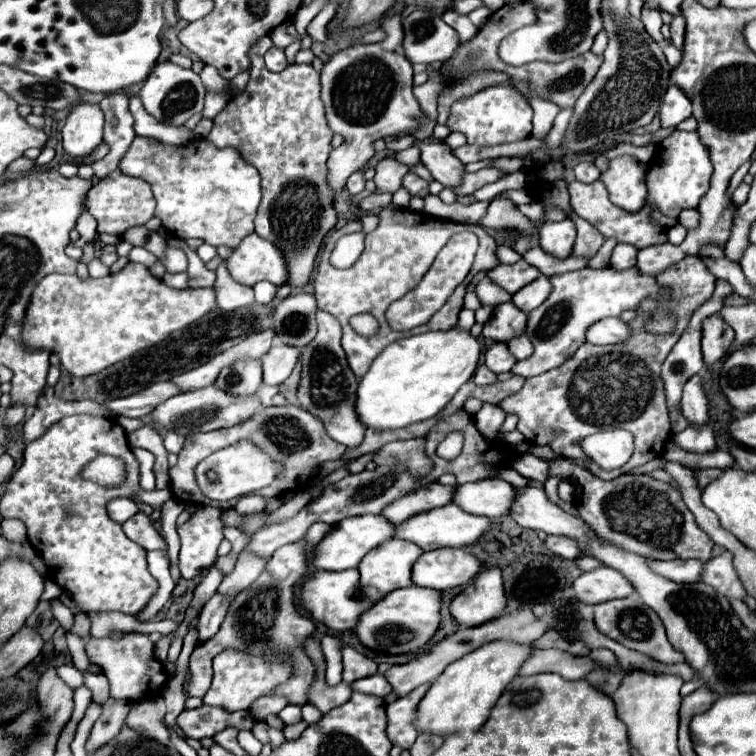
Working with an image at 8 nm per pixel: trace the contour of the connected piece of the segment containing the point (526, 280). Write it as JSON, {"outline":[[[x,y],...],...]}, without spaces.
{"outline":[[[521,259],[521,261],[513,263],[513,265],[503,265],[503,263],[497,265],[495,269],[487,271],[487,277],[493,283],[497,283],[499,287],[503,287],[509,295],[513,295],[521,287],[535,281],[539,277],[539,271]]]}

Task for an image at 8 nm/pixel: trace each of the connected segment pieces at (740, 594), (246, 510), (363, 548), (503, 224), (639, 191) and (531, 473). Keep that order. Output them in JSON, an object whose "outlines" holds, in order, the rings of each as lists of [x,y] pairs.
{"outlines":[[[[723,551],[719,557],[713,557],[705,563],[703,583],[715,587],[725,597],[735,597],[735,599],[747,597],[747,591],[743,589],[743,583],[739,581],[739,575],[735,573],[733,557],[727,551]]],[[[245,495],[235,505],[235,511],[239,515],[251,515],[251,513],[259,513],[263,509],[265,509],[265,499],[259,497],[259,495]]],[[[363,515],[363,517],[347,517],[339,525],[333,527],[333,531],[315,547],[313,551],[313,567],[327,569],[327,571],[345,571],[351,567],[357,567],[359,561],[375,549],[379,543],[389,541],[395,535],[395,525],[387,523],[383,515]]],[[[493,199],[479,225],[489,229],[503,229],[503,231],[513,229],[525,235],[533,235],[537,229],[537,225],[529,221],[525,215],[521,215],[519,209],[509,199]]],[[[621,155],[609,161],[601,181],[611,193],[611,201],[625,211],[639,211],[645,205],[645,169],[631,155]]],[[[525,453],[525,455],[519,455],[519,459],[515,457],[511,461],[511,467],[515,471],[519,471],[523,477],[527,479],[535,479],[539,483],[545,483],[549,479],[549,463],[545,459],[539,459],[531,453]]]]}

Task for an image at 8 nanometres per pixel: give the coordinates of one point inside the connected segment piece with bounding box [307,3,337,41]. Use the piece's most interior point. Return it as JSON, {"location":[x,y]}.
{"location":[317,28]}

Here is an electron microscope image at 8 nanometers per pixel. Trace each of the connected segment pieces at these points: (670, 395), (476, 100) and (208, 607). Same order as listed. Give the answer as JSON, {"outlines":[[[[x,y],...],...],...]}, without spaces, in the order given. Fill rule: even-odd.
{"outlines":[[[[717,281],[717,287],[715,287],[715,293],[713,297],[701,305],[695,313],[693,313],[693,319],[689,321],[687,329],[683,331],[681,339],[675,343],[675,347],[671,349],[671,355],[665,359],[663,363],[663,371],[661,371],[661,377],[663,377],[663,383],[665,383],[665,395],[667,395],[667,407],[669,407],[669,415],[671,415],[671,433],[679,433],[683,429],[689,427],[689,421],[683,417],[681,413],[681,391],[683,391],[683,385],[687,383],[689,377],[693,377],[695,373],[699,373],[703,369],[703,353],[701,353],[701,327],[703,327],[703,321],[715,313],[719,313],[721,309],[721,301],[725,295],[731,295],[733,289],[731,285],[727,285],[727,281]],[[695,353],[695,355],[693,355]]],[[[493,85],[475,93],[471,97],[463,97],[451,105],[451,115],[447,127],[451,131],[459,131],[467,137],[471,145],[503,145],[513,141],[523,141],[531,135],[531,115],[533,109],[527,103],[525,95],[521,95],[513,85]]],[[[215,593],[205,603],[205,607],[201,611],[201,617],[199,617],[199,627],[197,627],[199,629],[199,643],[211,639],[219,631],[231,603],[233,603],[233,597],[225,597],[221,593]]]]}

